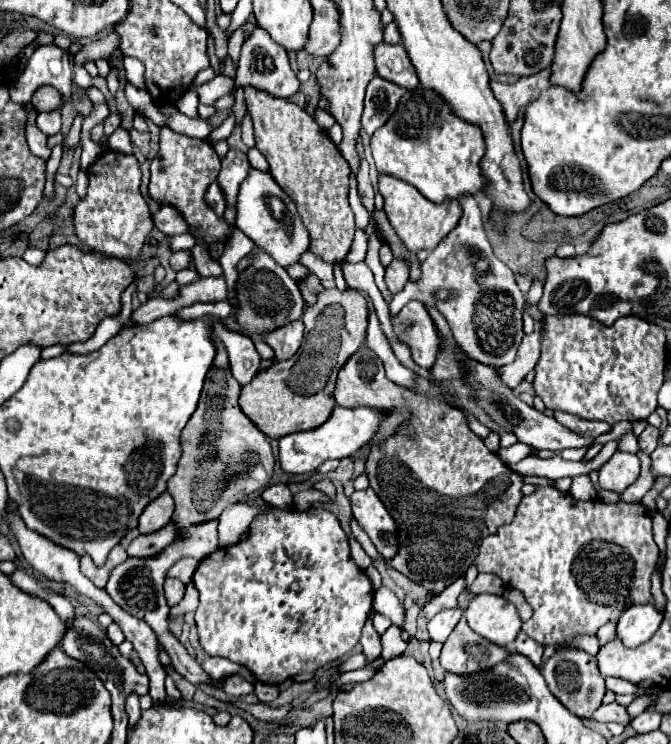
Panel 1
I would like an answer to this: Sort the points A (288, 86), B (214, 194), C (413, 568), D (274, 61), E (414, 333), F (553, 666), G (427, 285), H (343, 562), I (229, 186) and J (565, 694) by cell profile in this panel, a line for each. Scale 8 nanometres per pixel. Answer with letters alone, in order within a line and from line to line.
A D
B
C
E
F J
G
H
I

